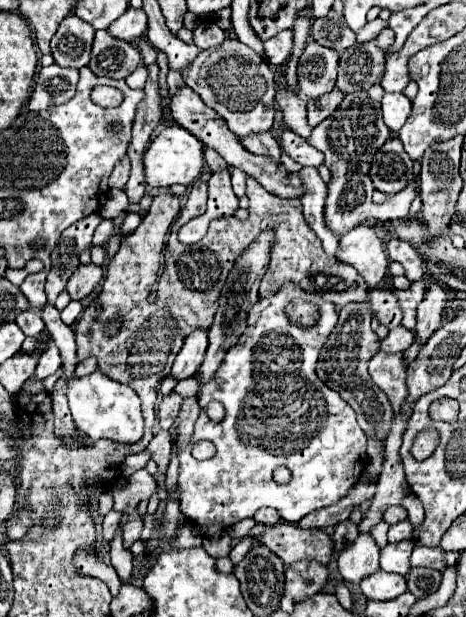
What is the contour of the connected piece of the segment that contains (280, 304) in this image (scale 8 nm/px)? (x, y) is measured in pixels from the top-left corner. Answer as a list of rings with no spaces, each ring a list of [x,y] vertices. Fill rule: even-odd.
[[[284,286],[282,292],[258,300],[248,314],[248,328],[236,346],[226,352],[218,374],[210,386],[202,386],[198,394],[198,404],[202,410],[194,424],[192,444],[200,440],[210,440],[216,446],[216,454],[210,460],[198,462],[192,456],[191,445],[180,452],[180,509],[186,518],[196,526],[202,536],[216,536],[230,528],[232,524],[252,518],[262,506],[276,508],[286,522],[298,522],[312,510],[332,506],[340,502],[358,482],[358,454],[362,454],[362,428],[356,424],[356,414],[350,406],[344,406],[338,392],[330,390],[316,376],[316,362],[320,348],[324,346],[328,334],[334,330],[338,320],[336,306],[318,298],[318,294],[306,294],[298,286]],[[302,298],[314,304],[320,318],[314,326],[302,328],[290,322],[286,314],[286,304]],[[218,400],[226,408],[222,422],[214,424],[206,414],[206,404]],[[276,466],[286,466],[292,470],[292,480],[280,486],[272,480]]]

